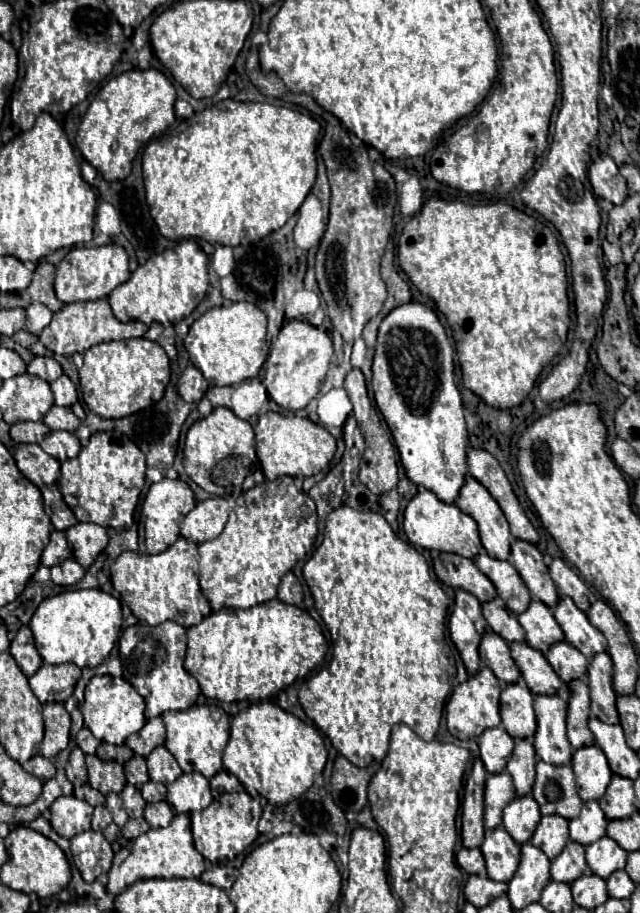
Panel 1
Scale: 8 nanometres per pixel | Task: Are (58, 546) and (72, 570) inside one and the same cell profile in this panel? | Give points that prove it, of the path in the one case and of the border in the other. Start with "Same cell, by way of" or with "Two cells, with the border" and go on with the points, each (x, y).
Two cells, with the border (50, 569), (53, 566), (56, 566), (58, 563), (64, 562), (65, 560), (68, 560), (72, 557)

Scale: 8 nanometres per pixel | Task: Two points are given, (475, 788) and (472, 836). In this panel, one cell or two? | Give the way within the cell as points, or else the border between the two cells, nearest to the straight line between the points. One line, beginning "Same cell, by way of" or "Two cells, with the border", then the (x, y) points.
Same cell, by way of (477, 814), (472, 827)

